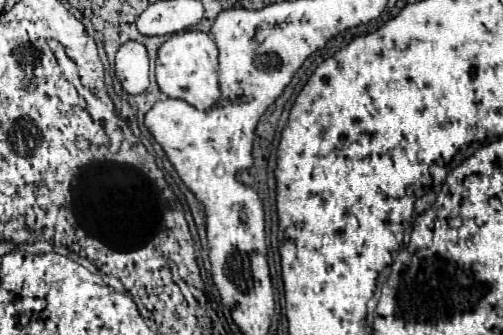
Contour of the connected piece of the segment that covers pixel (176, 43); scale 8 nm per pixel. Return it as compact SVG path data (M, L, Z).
M193 29L193 31L175 33L173 37L169 37L159 49L155 75L157 75L159 89L167 97L187 101L189 105L193 105L199 111L211 109L221 99L221 91L219 91L219 49L215 47L215 41L211 39L209 33Z

